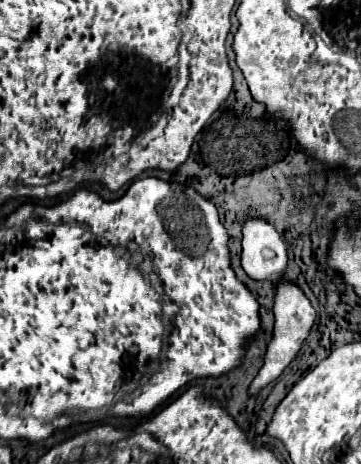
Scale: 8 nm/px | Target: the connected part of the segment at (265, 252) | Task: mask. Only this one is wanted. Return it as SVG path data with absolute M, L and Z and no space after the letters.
M245 220L241 266L253 280L277 280L287 270L287 248L265 220Z

